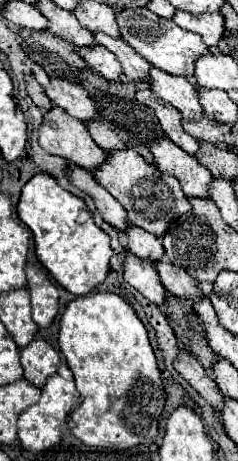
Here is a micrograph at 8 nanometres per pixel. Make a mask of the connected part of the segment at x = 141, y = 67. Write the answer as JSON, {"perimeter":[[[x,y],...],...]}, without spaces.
{"perimeter":[[[93,33],[95,41],[103,47],[107,47],[119,61],[121,61],[121,67],[123,67],[123,73],[127,77],[131,77],[135,83],[143,83],[145,77],[147,77],[147,69],[151,67],[147,59],[139,57],[123,39],[113,39],[105,33]]]}

